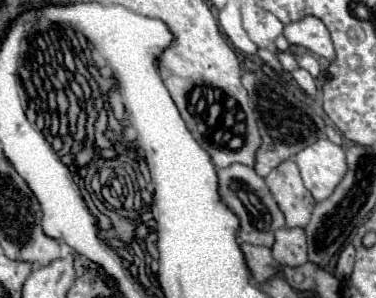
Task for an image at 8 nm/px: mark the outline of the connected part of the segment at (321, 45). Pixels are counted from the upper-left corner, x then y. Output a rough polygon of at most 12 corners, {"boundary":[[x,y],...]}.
{"boundary":[[315,17],[289,23],[283,35],[291,45],[331,61],[327,27]]}

